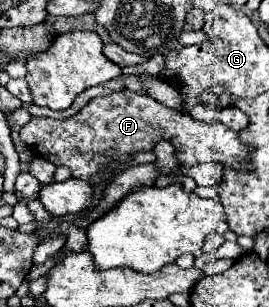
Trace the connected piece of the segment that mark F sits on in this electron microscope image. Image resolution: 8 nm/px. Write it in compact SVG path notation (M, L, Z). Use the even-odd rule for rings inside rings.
M127 88L91 100L81 112L67 120L31 118L19 130L19 138L33 150L35 156L49 160L55 166L67 166L75 178L91 184L101 184L113 178L97 176L103 166L111 162L129 162L131 152L153 150L161 140L169 140L175 146L175 156L183 166L219 162L233 170L245 170L245 166L249 166L249 154L253 154L253 146L245 146L239 132L229 130L221 122L207 124L193 120L187 112L171 110L151 96L141 96Z

